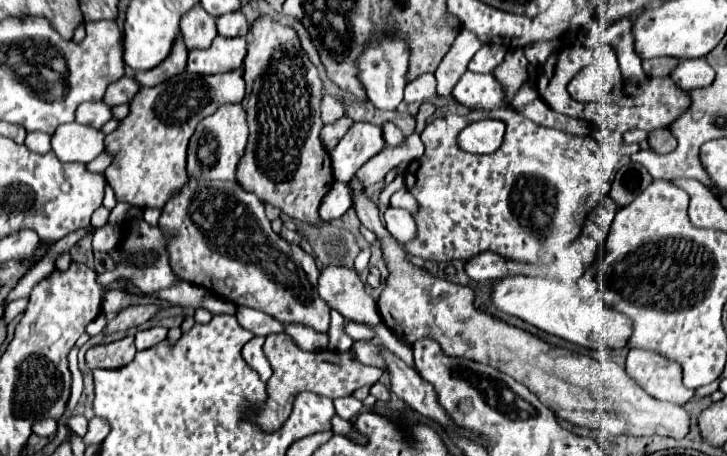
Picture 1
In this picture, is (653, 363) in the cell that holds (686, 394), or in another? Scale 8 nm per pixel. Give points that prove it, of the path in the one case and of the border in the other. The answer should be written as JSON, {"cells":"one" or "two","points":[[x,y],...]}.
{"cells":"one","points":[[660,389]]}

